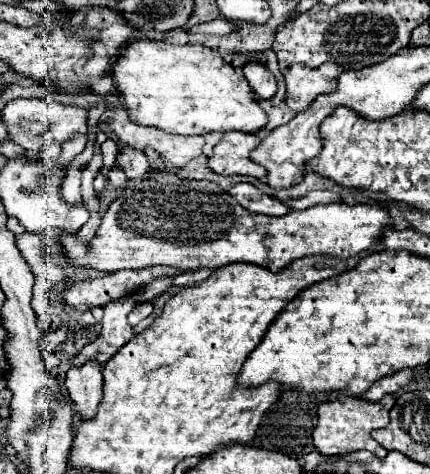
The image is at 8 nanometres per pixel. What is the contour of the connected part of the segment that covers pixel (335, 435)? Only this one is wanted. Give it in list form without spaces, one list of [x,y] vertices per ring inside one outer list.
[[[388,394],[378,402],[360,402],[360,398],[350,398],[350,396],[338,396],[332,402],[324,402],[318,408],[318,426],[312,432],[312,440],[314,446],[320,454],[348,454],[348,452],[356,452],[356,450],[368,450],[378,458],[384,458],[388,452],[376,442],[372,440],[370,432],[374,428],[384,428],[388,426],[388,412],[394,406],[394,396]]]

